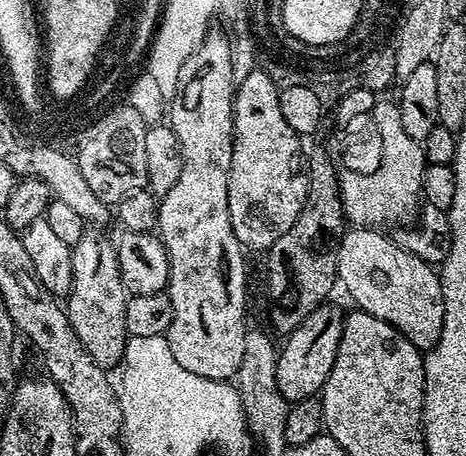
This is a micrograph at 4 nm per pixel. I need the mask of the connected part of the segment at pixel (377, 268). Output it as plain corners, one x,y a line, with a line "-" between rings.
377,228
346,229
338,246
337,277
353,297
352,305
391,324
415,348
428,352
443,332
443,288
440,273
419,256
407,252

